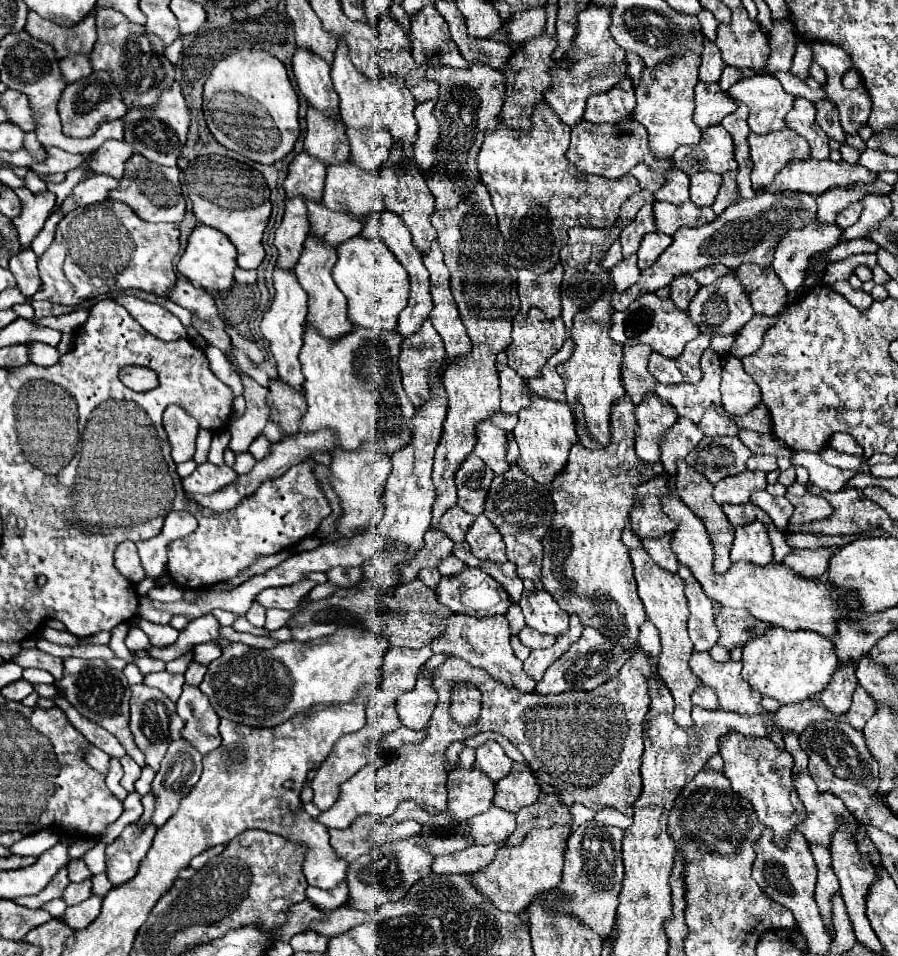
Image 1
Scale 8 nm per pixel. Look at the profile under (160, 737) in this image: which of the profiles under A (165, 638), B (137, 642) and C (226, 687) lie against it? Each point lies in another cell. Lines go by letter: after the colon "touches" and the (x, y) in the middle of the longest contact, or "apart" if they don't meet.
A: apart
B: apart
C: apart

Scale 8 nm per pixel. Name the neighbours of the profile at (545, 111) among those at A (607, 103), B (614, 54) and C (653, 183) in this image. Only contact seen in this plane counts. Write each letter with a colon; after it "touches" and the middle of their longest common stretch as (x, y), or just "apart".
A: apart
B: touches (556, 114)
C: touches (635, 179)

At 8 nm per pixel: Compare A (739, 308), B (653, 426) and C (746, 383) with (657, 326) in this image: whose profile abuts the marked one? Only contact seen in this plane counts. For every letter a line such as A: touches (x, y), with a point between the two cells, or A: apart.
A: touches (693, 321)
B: apart
C: apart

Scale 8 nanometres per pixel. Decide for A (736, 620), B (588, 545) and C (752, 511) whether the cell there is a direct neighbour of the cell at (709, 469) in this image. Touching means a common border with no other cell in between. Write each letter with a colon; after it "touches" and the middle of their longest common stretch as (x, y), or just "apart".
A: apart
B: apart
C: apart

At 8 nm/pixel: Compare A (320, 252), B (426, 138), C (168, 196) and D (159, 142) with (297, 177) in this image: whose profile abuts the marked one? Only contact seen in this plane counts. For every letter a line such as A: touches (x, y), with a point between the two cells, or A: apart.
A: apart
B: apart
C: apart
D: apart

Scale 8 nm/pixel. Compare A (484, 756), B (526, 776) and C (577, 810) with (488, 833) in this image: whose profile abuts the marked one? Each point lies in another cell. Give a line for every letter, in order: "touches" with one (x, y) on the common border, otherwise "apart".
A: apart
B: touches (504, 809)
C: apart

